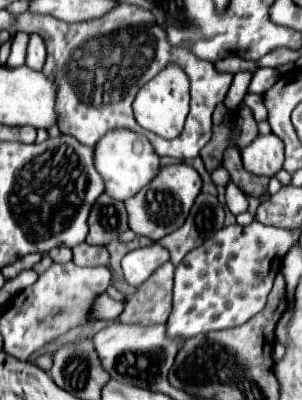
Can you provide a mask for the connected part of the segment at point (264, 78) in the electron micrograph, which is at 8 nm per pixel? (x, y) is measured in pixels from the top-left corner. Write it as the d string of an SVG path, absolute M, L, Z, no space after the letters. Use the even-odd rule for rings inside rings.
M263 67L257 69L253 73L253 81L249 85L249 93L265 93L269 87L273 87L273 83L279 79L279 71L271 69L271 67Z

